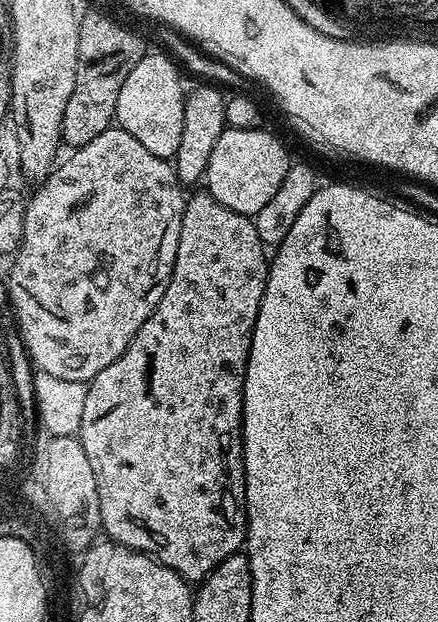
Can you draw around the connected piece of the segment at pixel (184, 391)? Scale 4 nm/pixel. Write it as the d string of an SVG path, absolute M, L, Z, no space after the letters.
M200 191L186 198L183 207L183 218L181 219L181 239L177 239L177 259L173 263L173 275L169 279L169 287L165 287L165 295L161 295L161 303L157 303L157 307L149 315L149 319L145 319L145 323L141 323L141 327L137 331L137 335L133 335L133 339L129 343L129 347L125 347L125 351L117 359L113 359L113 363L109 363L109 367L105 367L105 371L101 371L87 385L87 394L85 395L85 412L81 414L81 427L77 434L81 447L85 447L85 455L89 459L89 464L93 466L93 475L97 479L97 495L101 503L101 529L110 540L121 543L130 549L136 549L138 553L147 553L150 557L168 565L173 571L177 571L183 576L184 581L188 583L198 583L203 578L209 576L212 571L225 559L229 559L229 555L240 552L244 548L247 539L247 500L245 499L245 471L243 470L243 388L245 387L245 375L247 374L247 364L249 363L249 351L251 350L251 340L253 339L253 327L257 319L257 311L261 307L261 295L265 295L265 283L267 282L267 270L269 268L269 253L265 248L259 235L257 235L257 227L254 220L246 213L238 213L229 207L225 207L221 203L217 203L217 199L213 199L213 195L206 191Z

